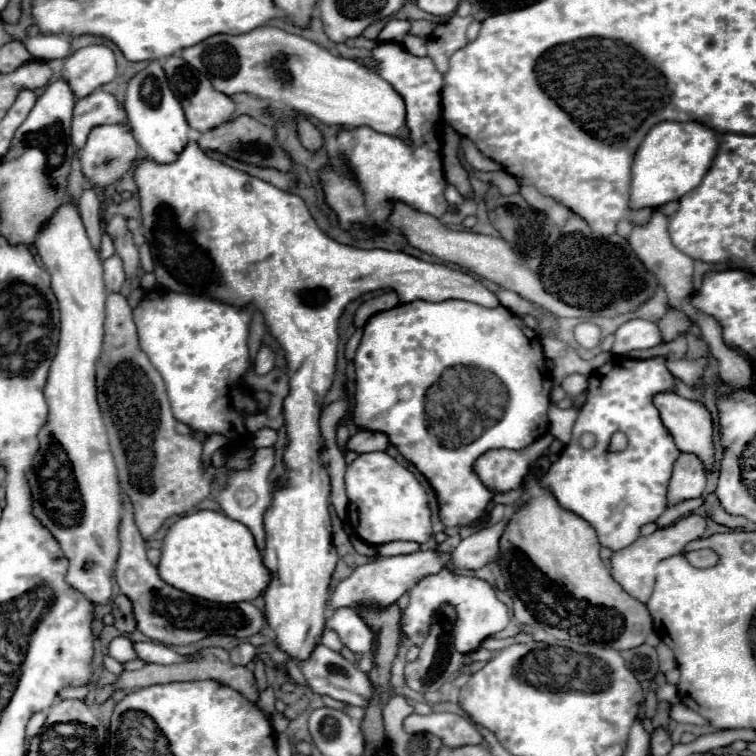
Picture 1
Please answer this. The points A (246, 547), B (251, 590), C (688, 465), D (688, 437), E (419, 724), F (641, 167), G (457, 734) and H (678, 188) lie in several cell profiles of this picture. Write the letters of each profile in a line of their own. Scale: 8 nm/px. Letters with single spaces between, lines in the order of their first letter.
A B
C
D
E G
F H

